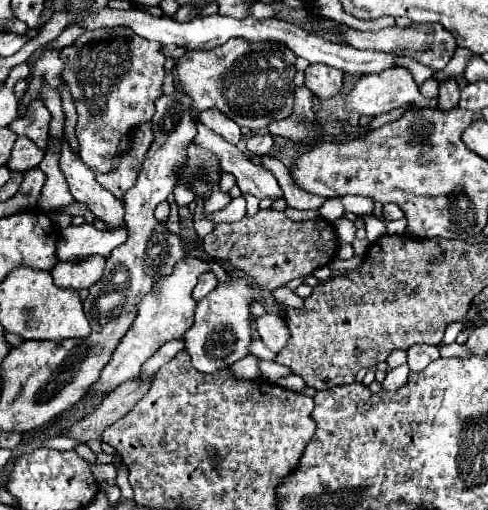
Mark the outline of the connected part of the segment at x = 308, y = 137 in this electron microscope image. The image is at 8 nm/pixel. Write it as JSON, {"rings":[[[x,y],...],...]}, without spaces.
{"rings":[[[297,87],[293,117],[273,121],[268,126],[269,133],[285,137],[285,139],[299,143],[299,145],[315,143],[321,137],[321,131],[315,125],[315,116],[311,111],[311,99],[313,99],[313,93],[307,87]]]}

